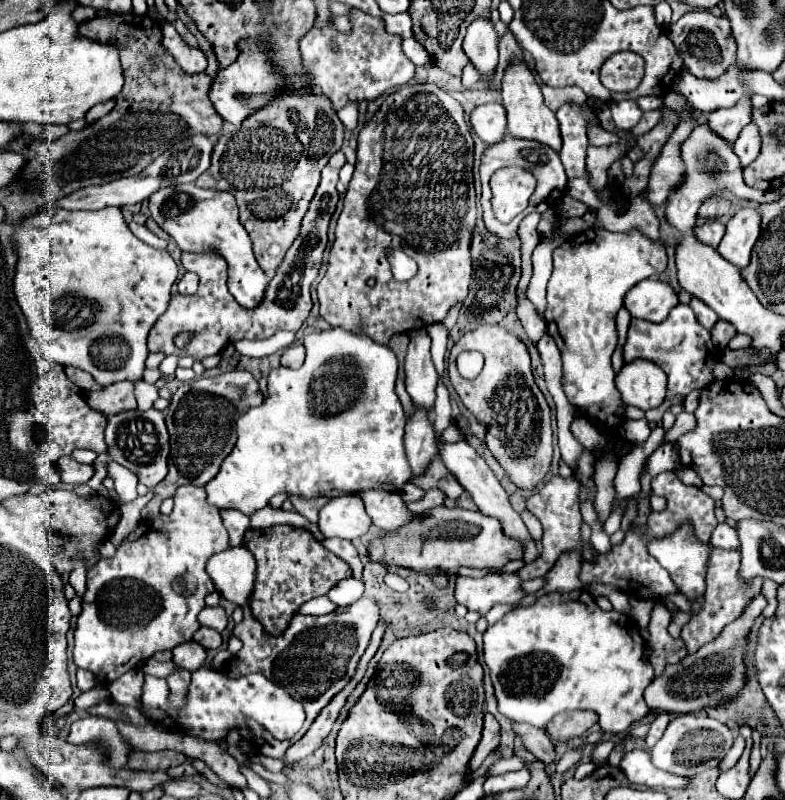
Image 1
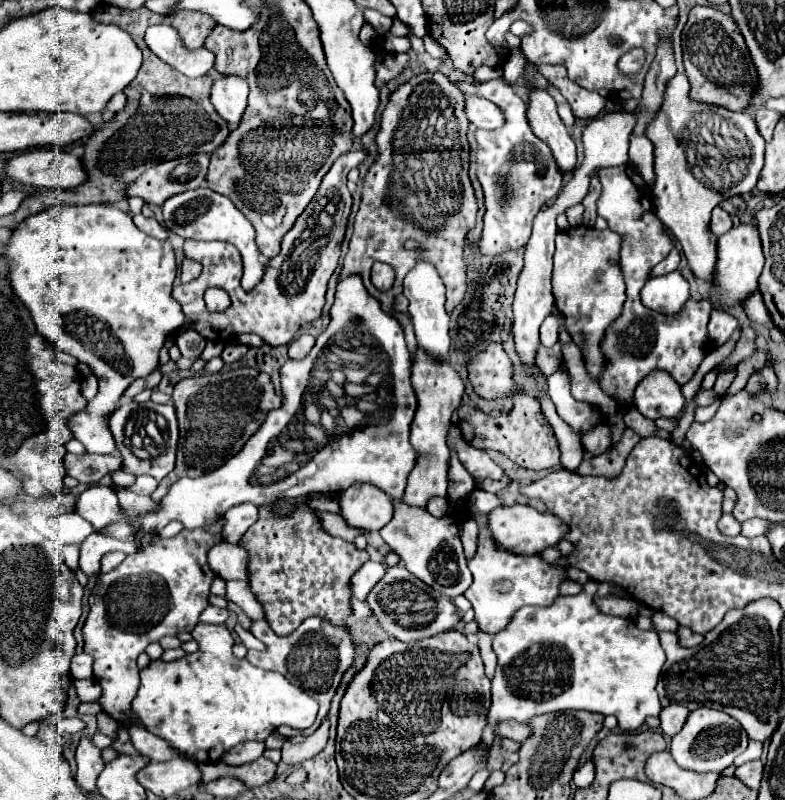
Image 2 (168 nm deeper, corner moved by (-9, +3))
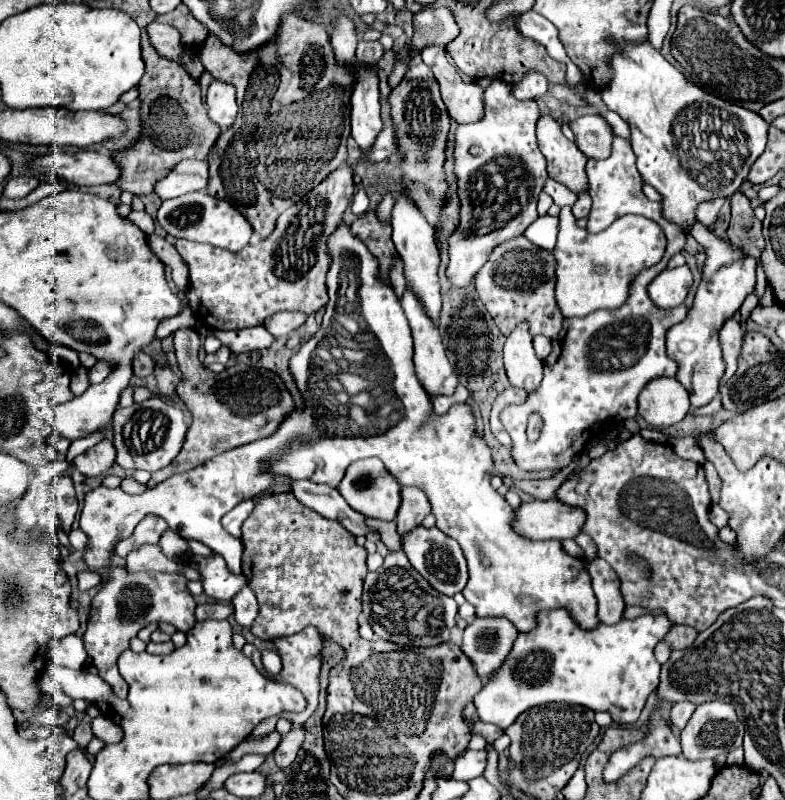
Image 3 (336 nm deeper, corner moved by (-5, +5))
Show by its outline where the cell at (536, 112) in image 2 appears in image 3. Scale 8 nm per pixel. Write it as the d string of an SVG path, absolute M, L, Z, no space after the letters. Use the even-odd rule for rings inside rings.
M540 116L536 122L536 134L538 146L548 160L550 178L562 182L576 194L588 190L584 172L586 160L580 156L576 144L562 134L560 124L552 116Z

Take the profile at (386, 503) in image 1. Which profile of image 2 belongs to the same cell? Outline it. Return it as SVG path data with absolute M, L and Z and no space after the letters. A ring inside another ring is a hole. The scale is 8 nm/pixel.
M396 502L394 516L388 522L388 526L380 530L380 536L384 542L394 546L392 550L396 550L396 554L404 560L406 568L414 576L418 576L422 582L432 586L436 592L448 598L454 598L458 594L464 594L472 584L472 574L466 566L464 548L462 548L458 524L454 522L454 518L448 518L448 516L434 518L424 508L412 508L412 506L406 506L404 502Z

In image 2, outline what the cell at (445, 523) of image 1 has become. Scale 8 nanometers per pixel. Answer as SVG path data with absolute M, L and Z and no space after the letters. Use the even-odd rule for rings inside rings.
M522 504L496 508L494 512L488 514L488 526L490 526L496 542L506 546L514 554L536 554L536 552L542 552L544 548L558 544L564 538L564 534L568 532L568 526L564 526L564 522L560 522L560 518L556 518L554 514L538 512L536 508L522 506Z

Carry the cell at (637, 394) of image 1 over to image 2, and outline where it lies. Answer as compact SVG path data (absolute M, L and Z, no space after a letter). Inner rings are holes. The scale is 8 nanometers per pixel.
M654 370L638 384L634 404L646 418L658 420L676 418L682 412L686 400L680 392L680 386L668 372Z

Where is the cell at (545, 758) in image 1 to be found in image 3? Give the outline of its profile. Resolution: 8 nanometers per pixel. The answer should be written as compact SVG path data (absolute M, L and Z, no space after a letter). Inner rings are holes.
M484 722L472 724L472 732L480 732L486 738L486 742L494 742L504 734L504 730L500 730L496 724L484 724Z

